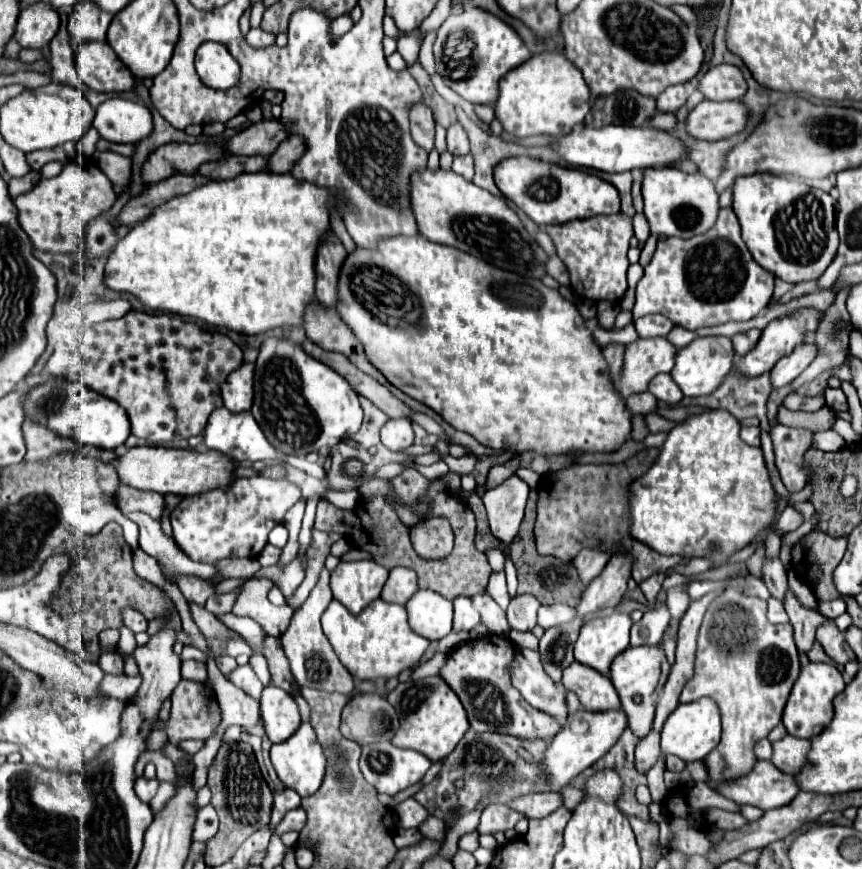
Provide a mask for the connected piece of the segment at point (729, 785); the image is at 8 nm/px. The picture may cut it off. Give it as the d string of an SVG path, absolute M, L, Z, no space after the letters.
M760 760L754 770L734 782L722 782L718 792L738 804L750 804L762 810L780 808L800 792L796 790L796 782L792 776L784 774L772 762Z

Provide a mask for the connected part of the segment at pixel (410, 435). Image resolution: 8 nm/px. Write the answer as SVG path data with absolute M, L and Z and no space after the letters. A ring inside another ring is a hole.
M406 418L398 420L388 420L382 426L382 444L390 448L392 452L402 452L414 442L414 432L412 432L412 422Z

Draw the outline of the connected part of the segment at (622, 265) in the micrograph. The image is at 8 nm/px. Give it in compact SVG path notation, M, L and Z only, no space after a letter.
M618 212L610 216L592 216L586 220L572 220L566 224L546 226L548 236L556 244L560 260L566 264L570 272L572 288L592 300L608 300L608 302L620 302L626 292L626 270L630 266L626 252L632 232L632 218Z

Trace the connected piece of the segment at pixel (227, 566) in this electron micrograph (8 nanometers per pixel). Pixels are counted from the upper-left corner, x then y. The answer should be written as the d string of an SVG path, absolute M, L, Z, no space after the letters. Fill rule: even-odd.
M226 558L216 562L216 568L220 572L220 578L248 578L260 570L260 564L256 558Z

